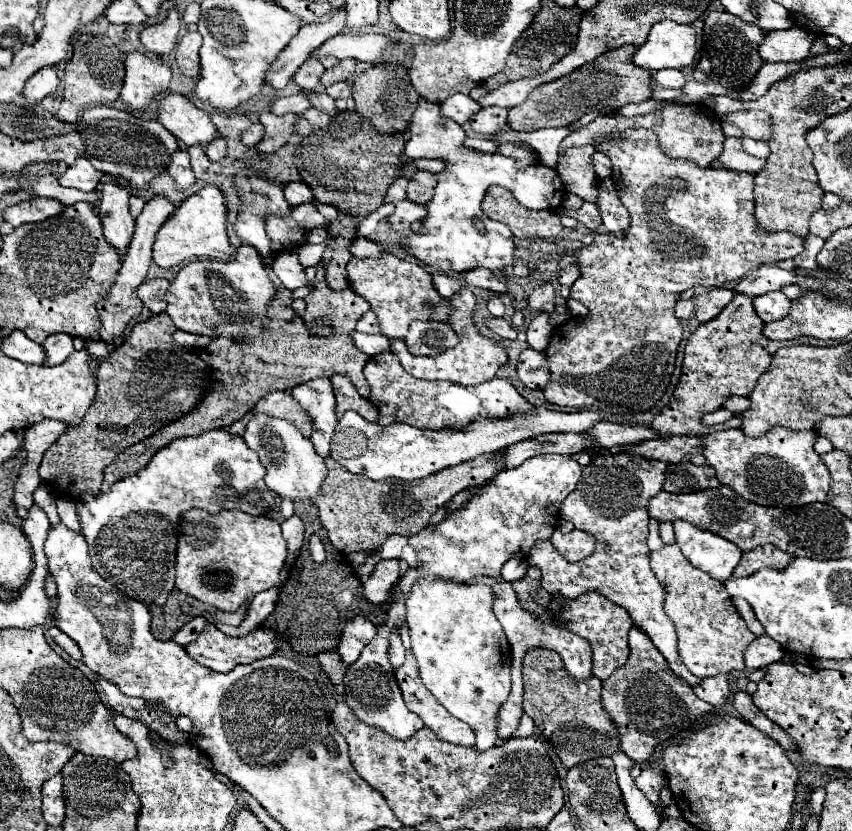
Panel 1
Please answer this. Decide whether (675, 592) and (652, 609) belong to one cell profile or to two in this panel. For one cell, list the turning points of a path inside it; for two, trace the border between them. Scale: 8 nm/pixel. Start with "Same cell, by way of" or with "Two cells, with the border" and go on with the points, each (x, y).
Two cells, with the border (651, 552), (650, 565), (665, 593), (663, 608), (674, 624), (678, 636), (680, 657), (684, 665), (694, 675), (697, 675)

